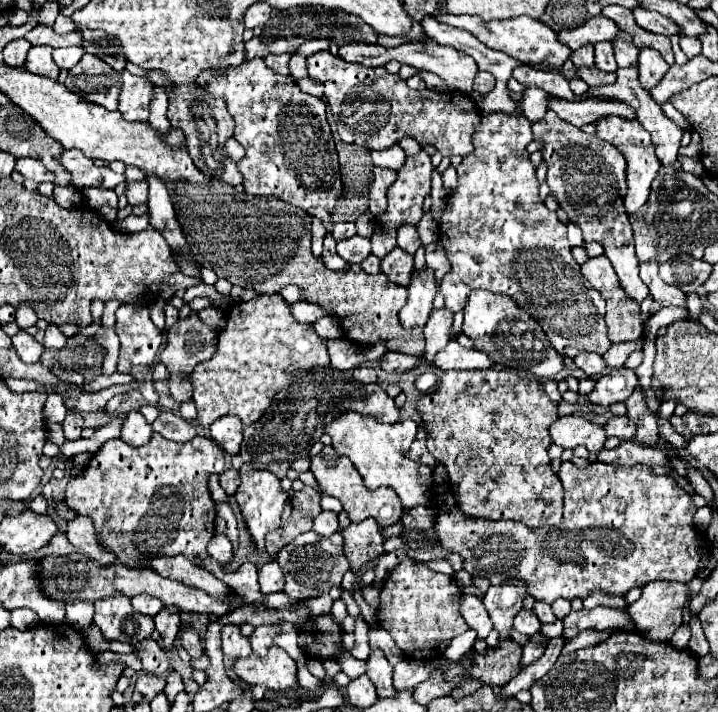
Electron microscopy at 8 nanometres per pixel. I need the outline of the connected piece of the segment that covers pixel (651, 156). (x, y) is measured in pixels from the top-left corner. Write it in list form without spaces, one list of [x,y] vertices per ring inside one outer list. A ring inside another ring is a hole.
[[[618,115],[612,117],[600,117],[596,125],[596,135],[612,145],[618,147],[618,151],[624,155],[626,159],[626,179],[628,179],[628,193],[624,197],[624,207],[626,213],[634,213],[638,207],[642,207],[648,201],[648,193],[650,193],[650,183],[656,177],[658,169],[660,169],[660,161],[654,153],[654,143],[650,141],[650,133],[646,133],[646,129],[634,121],[634,119],[624,119]]]

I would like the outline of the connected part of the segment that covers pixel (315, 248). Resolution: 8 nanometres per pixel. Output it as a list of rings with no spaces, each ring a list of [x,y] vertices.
[[[312,219],[312,253],[316,257],[322,255],[322,239],[328,233],[328,225],[324,225],[320,219]]]

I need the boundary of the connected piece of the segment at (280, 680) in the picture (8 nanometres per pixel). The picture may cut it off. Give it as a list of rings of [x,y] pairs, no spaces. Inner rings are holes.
[[[272,645],[266,657],[252,653],[250,657],[234,659],[234,673],[248,685],[266,685],[276,693],[298,689],[298,669],[294,659],[280,647]]]

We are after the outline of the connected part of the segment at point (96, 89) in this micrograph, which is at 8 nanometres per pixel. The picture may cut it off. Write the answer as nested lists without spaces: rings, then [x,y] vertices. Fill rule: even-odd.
[[[86,53],[80,63],[70,69],[64,85],[90,103],[102,105],[110,111],[118,107],[120,73],[94,55]]]

